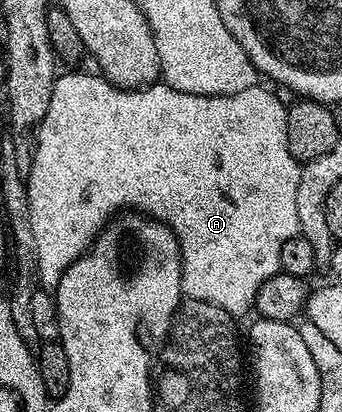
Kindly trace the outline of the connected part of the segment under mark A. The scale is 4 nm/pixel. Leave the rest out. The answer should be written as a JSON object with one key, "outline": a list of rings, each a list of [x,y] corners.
{"outline":[[[64,74],[57,77],[52,85],[50,104],[46,108],[46,116],[42,116],[39,126],[34,131],[32,148],[32,165],[26,171],[26,183],[30,208],[30,227],[34,232],[37,248],[37,266],[39,285],[54,288],[62,276],[62,272],[78,256],[92,244],[92,239],[100,233],[109,221],[111,212],[124,212],[131,208],[157,222],[165,222],[174,233],[180,245],[180,267],[182,268],[182,288],[184,294],[194,302],[209,302],[222,308],[227,314],[240,316],[243,310],[251,311],[256,305],[258,288],[270,276],[281,273],[280,253],[286,240],[297,237],[300,232],[298,224],[298,180],[302,169],[301,163],[290,152],[286,136],[286,120],[288,112],[278,100],[278,96],[264,84],[254,88],[246,88],[246,92],[238,92],[234,96],[218,96],[207,98],[190,92],[178,92],[167,84],[153,84],[139,88],[125,88],[109,82],[103,74]]]}

